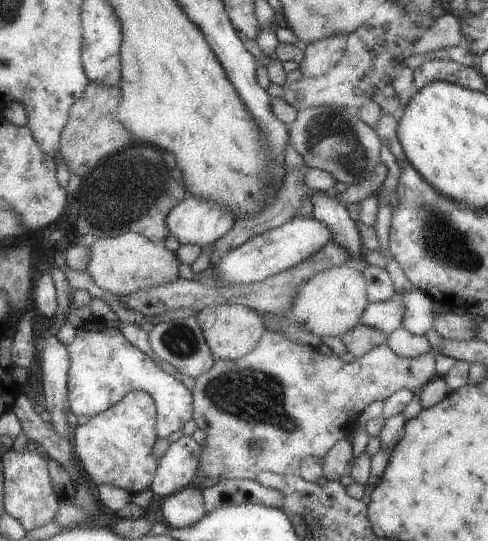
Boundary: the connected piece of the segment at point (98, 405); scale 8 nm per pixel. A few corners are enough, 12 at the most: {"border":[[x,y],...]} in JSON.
{"border":[[89,318],[65,346],[67,405],[91,417],[130,391],[156,438],[191,418],[190,390]]}

